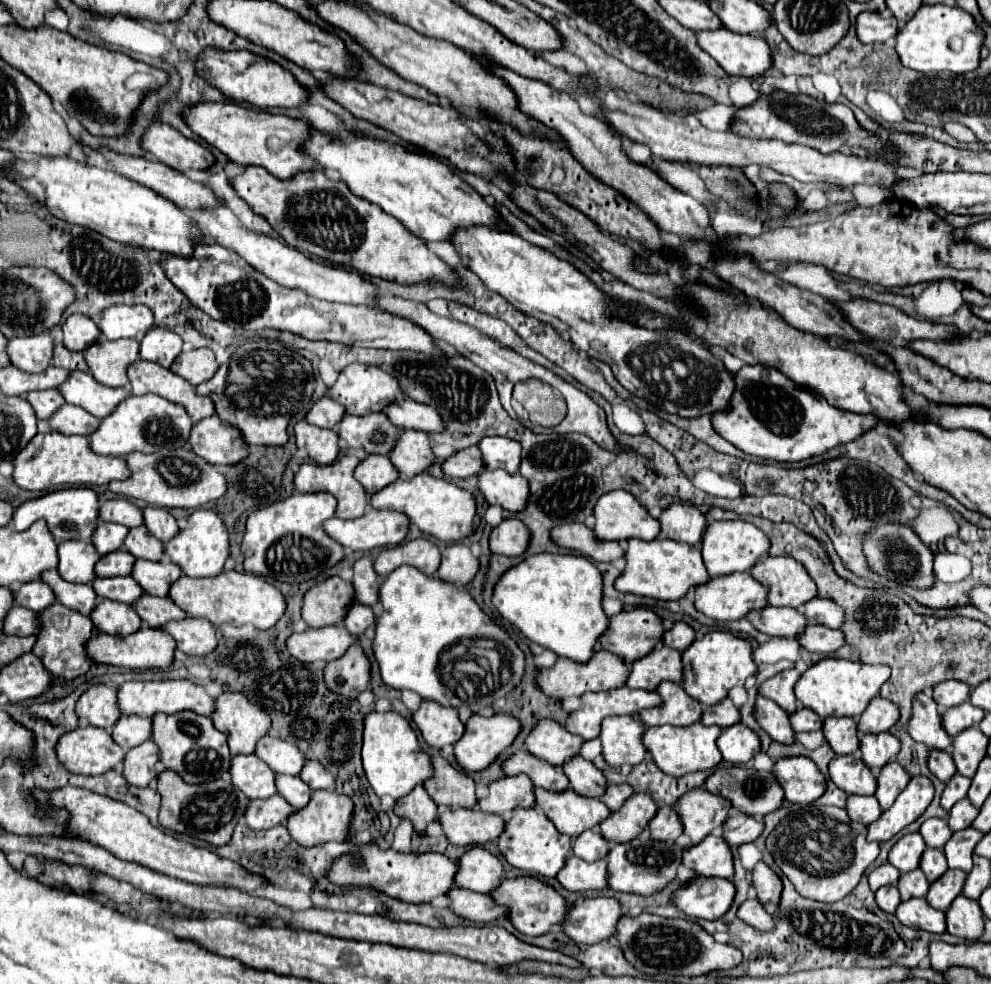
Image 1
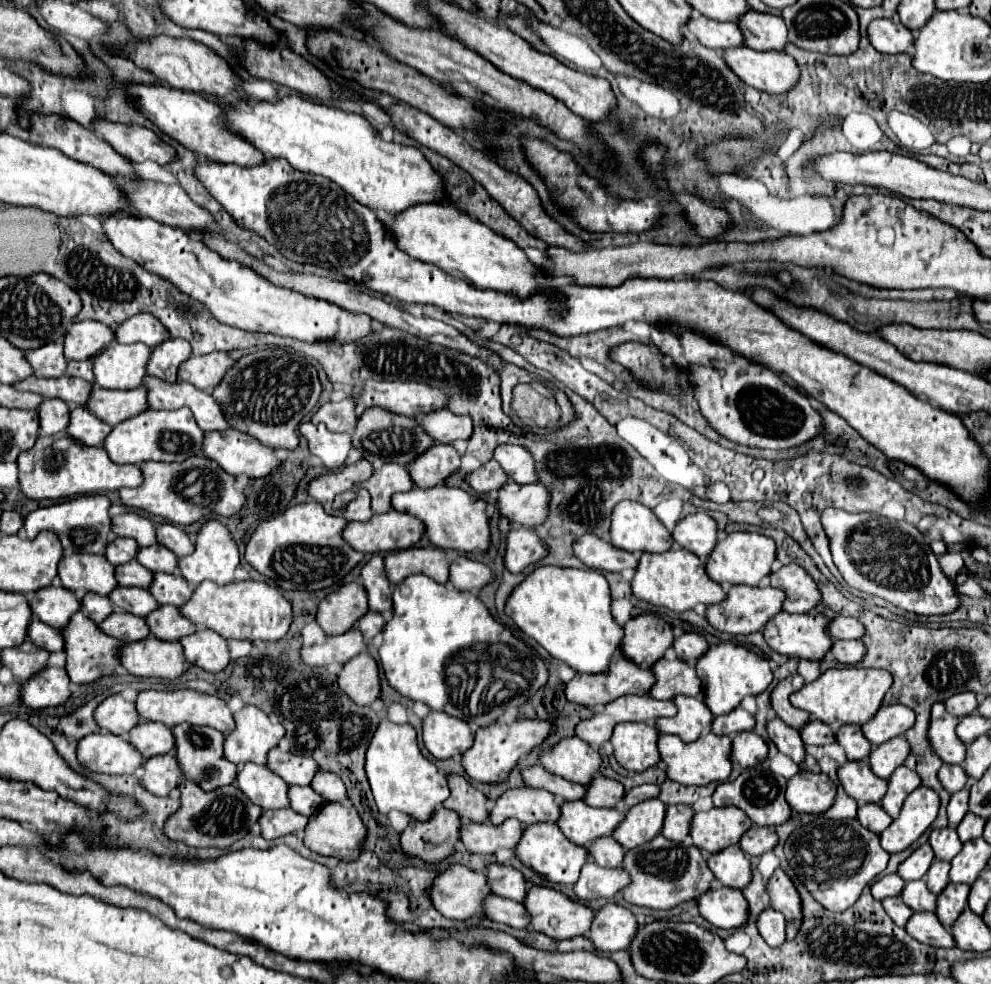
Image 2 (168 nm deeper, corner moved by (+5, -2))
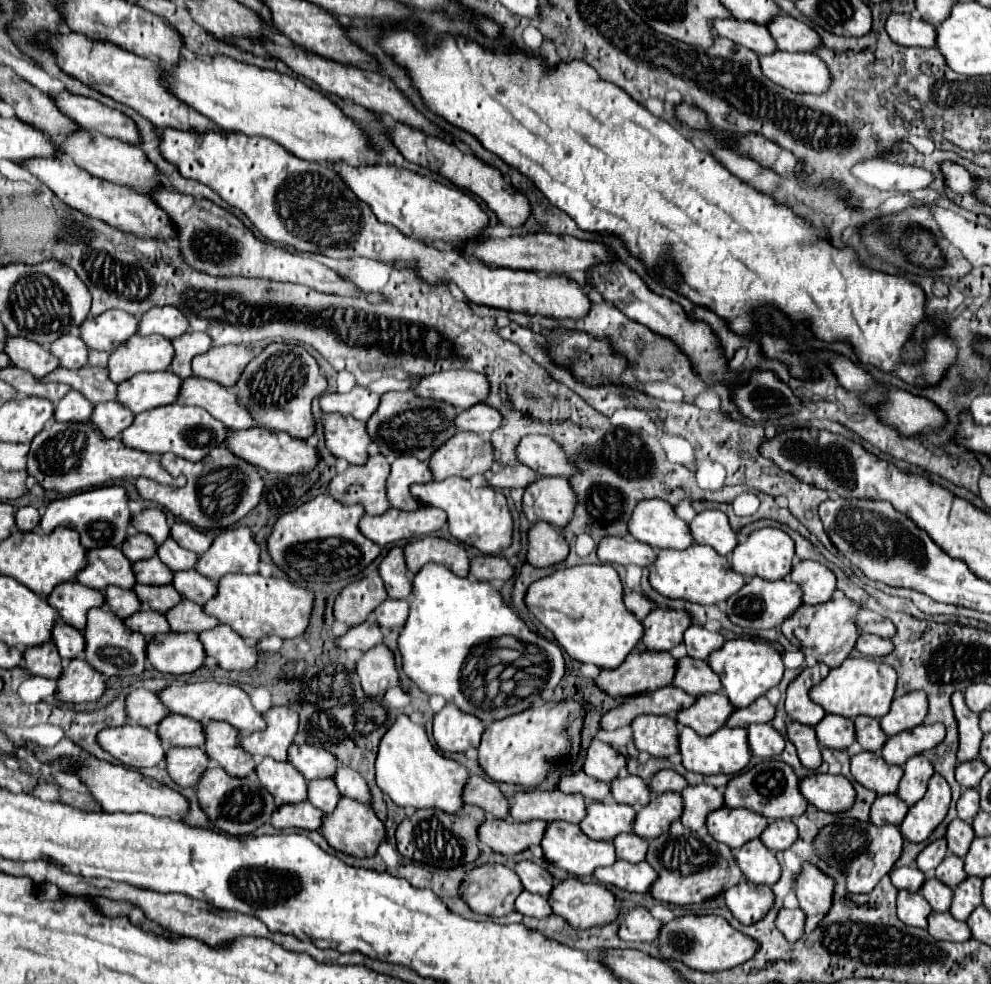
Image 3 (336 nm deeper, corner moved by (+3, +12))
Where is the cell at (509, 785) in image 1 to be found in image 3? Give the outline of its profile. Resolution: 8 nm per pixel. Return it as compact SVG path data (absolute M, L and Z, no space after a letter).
M520 790L514 794L514 804L510 806L510 818L516 822L526 822L540 818L544 822L568 820L578 824L586 814L586 800L580 794L564 794L554 790Z

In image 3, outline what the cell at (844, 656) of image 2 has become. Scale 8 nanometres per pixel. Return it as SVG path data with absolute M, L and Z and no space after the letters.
M860 634L858 644L854 646L854 650L858 650L862 656L886 656L892 652L892 642L878 638L874 634Z

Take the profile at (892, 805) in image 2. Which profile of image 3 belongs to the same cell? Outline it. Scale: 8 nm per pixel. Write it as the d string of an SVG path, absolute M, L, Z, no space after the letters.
M918 754L914 758L908 758L908 762L904 764L904 776L900 780L896 796L902 798L902 802L906 802L908 806L912 806L926 792L928 778L932 774L934 774L934 768L928 758L918 756Z

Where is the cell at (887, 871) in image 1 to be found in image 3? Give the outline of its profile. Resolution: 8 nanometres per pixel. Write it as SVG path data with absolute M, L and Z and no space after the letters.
M904 866L904 868L894 868L890 872L890 880L898 890L910 890L910 892L918 892L922 882L926 880L926 876L916 868L916 866Z

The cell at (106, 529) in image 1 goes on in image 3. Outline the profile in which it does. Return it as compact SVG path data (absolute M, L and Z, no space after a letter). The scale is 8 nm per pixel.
M132 534L126 538L126 542L122 542L120 550L126 554L126 558L130 558L130 562L136 562L152 558L156 554L156 542L152 542L152 538L146 534Z

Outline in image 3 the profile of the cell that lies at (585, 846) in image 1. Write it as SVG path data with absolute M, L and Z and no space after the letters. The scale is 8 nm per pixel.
M618 834L618 838L614 838L614 848L616 848L616 856L628 862L640 862L646 856L646 848L648 842L642 840L636 834Z

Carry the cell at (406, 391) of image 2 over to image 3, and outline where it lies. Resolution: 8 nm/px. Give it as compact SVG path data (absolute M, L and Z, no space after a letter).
M448 370L422 378L410 378L410 390L420 398L450 402L458 410L484 402L488 396L488 380L484 374L470 370Z

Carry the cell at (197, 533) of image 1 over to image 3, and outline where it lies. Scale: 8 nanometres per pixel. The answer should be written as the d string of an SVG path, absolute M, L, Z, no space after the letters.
M232 526L222 530L206 554L198 556L196 570L212 582L222 574L256 574L260 546L254 542L250 528Z

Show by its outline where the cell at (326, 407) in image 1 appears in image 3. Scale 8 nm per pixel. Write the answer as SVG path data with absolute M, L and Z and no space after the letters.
M354 386L350 392L334 392L334 394L322 394L320 396L320 408L324 412L338 412L342 416L354 416L356 420L366 422L370 414L378 408L378 394L368 392L362 386Z

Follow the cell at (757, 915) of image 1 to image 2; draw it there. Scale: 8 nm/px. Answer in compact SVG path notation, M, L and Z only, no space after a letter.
M768 908L768 912L760 914L760 918L758 918L758 930L760 930L760 934L768 946L776 948L776 946L784 944L784 940L786 940L786 918L784 918L784 914Z

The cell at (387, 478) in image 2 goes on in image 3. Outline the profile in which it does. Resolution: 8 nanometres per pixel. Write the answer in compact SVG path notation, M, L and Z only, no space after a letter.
M414 456L396 458L390 468L390 478L386 480L386 496L390 506L400 510L416 510L420 506L418 500L410 494L410 484L414 482L430 482L432 472L426 462L420 462Z

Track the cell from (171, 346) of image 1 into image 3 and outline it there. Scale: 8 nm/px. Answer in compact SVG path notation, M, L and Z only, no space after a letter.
M188 330L186 334L174 338L172 340L172 346L174 346L174 362L168 368L176 376L180 376L184 380L184 378L188 378L192 374L190 360L196 354L204 354L210 348L210 336L204 334L204 332Z

